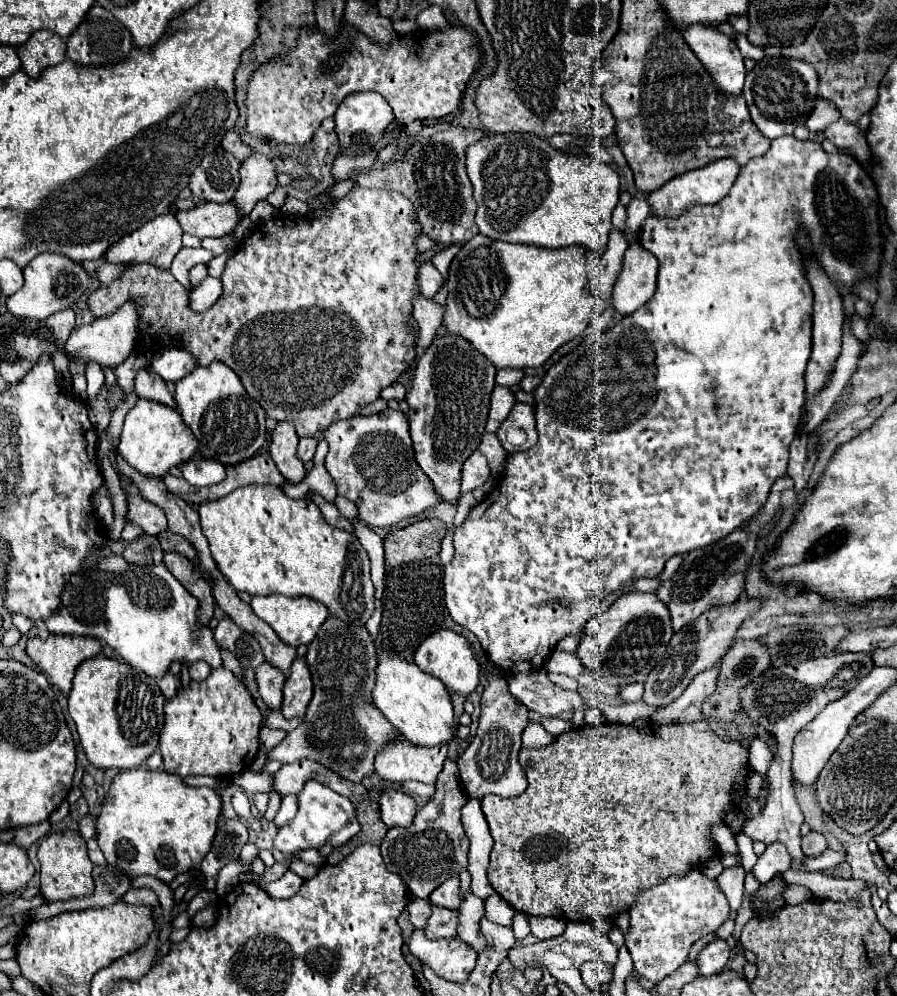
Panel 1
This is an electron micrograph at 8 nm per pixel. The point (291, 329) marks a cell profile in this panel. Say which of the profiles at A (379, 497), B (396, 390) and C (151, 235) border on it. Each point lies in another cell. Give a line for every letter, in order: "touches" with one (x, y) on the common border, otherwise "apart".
A: touches (338, 420)
B: touches (386, 386)
C: touches (148, 263)

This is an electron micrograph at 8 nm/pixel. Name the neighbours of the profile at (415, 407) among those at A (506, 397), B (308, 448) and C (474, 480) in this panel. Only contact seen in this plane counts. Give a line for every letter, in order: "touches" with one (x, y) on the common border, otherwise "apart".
A: touches (489, 408)
B: apart
C: touches (462, 468)

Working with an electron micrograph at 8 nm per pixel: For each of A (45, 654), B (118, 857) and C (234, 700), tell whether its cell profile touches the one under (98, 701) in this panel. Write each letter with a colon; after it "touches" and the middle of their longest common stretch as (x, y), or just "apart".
A: touches (76, 670)
B: touches (131, 769)
C: touches (162, 726)

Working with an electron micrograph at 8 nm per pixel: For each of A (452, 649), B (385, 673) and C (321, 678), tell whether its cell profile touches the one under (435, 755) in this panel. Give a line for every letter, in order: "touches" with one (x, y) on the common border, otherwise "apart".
A: apart
B: touches (422, 744)
C: touches (384, 748)

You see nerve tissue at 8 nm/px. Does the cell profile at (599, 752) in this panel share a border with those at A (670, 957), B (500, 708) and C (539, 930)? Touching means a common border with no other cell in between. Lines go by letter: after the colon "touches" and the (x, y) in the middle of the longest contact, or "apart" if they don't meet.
A: touches (660, 883)
B: touches (525, 778)
C: touches (548, 916)

